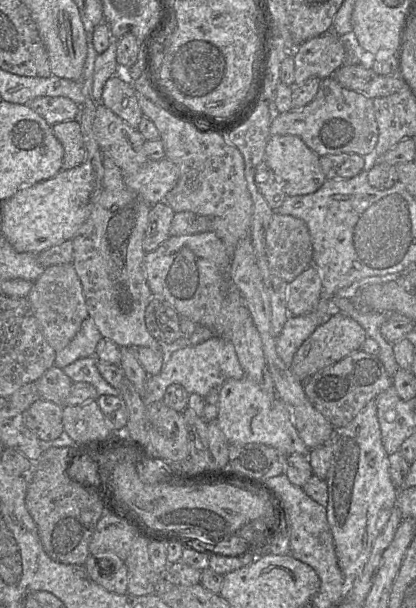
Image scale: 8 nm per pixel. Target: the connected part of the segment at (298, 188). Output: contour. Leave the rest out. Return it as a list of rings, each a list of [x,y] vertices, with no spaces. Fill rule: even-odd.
[[[273,135],[270,136],[267,142],[264,162],[281,182],[285,195],[294,197],[312,194],[326,181],[319,164],[319,158],[299,137],[294,135]]]

